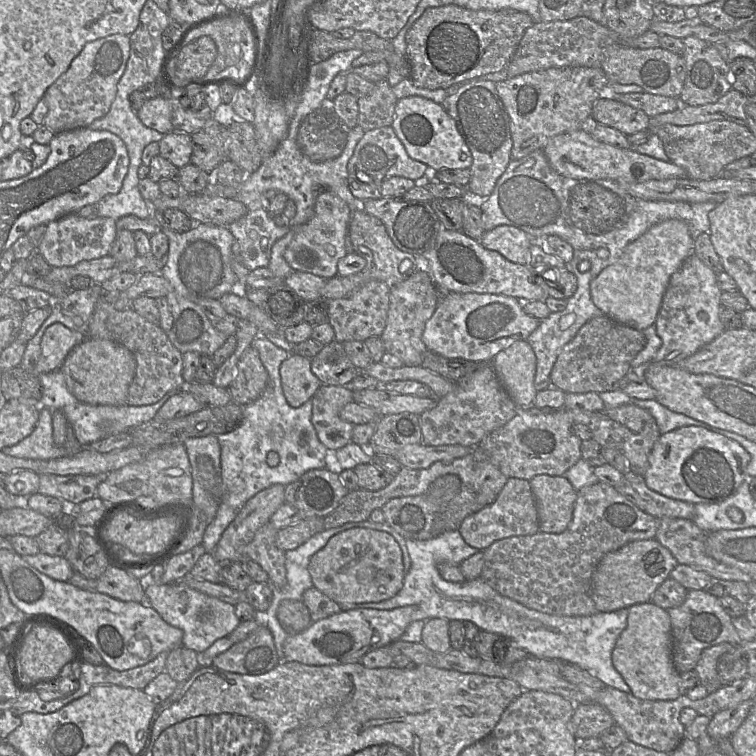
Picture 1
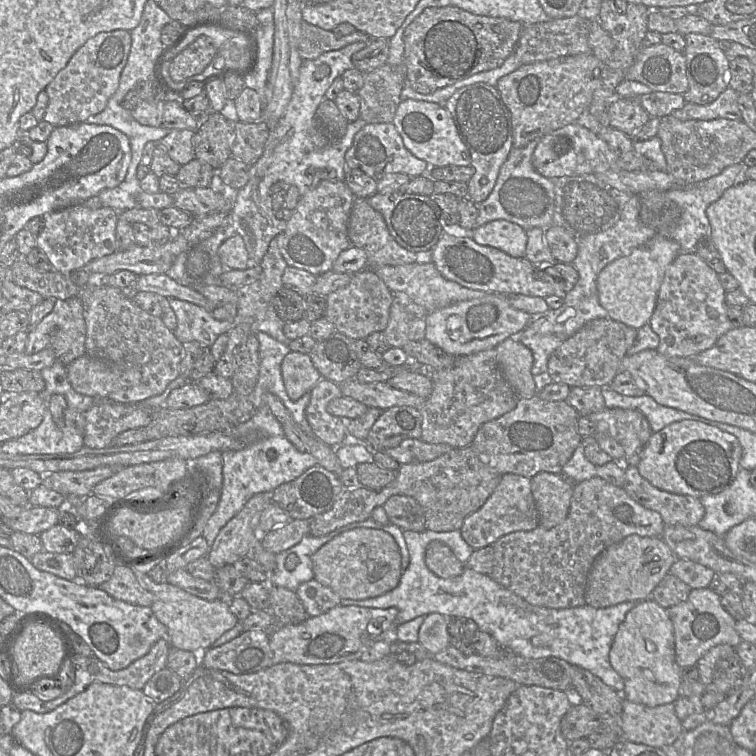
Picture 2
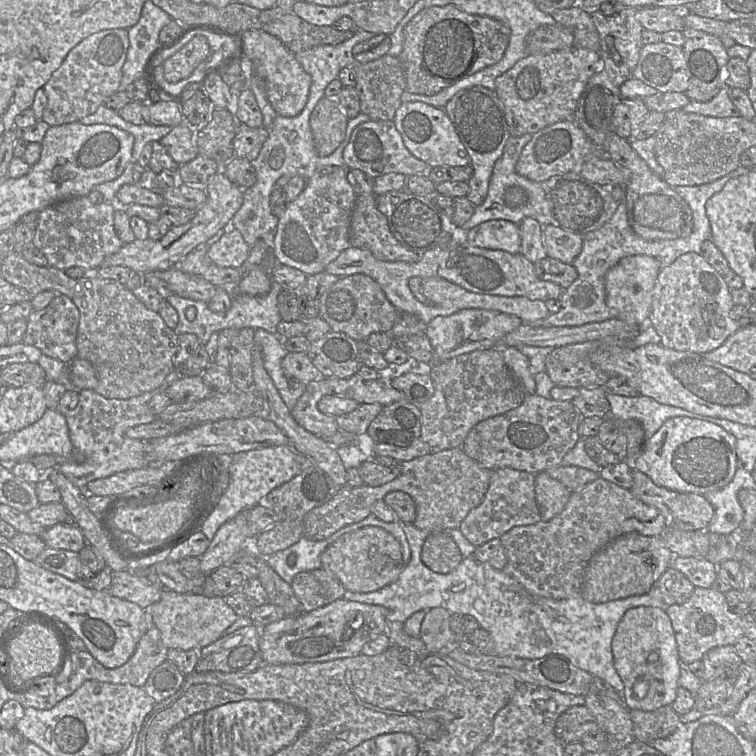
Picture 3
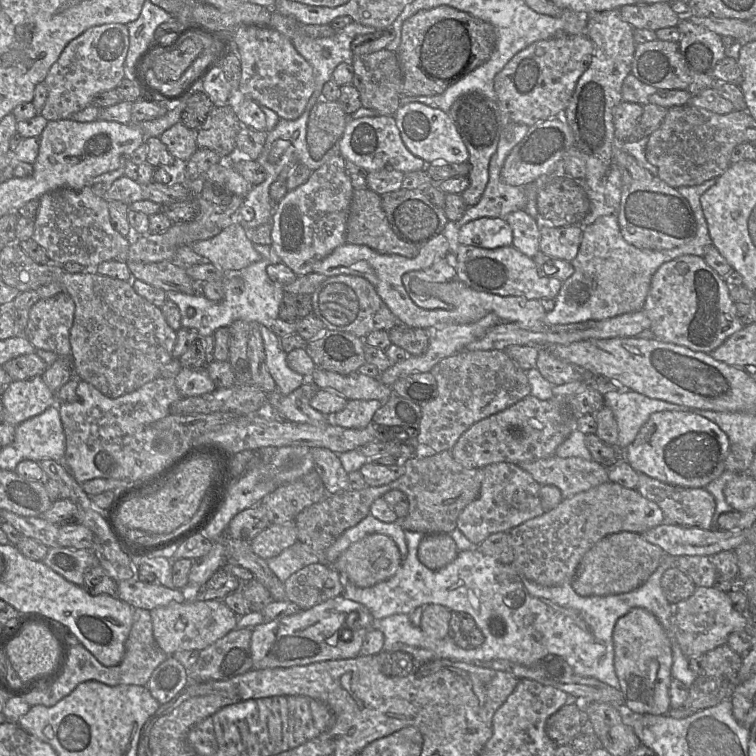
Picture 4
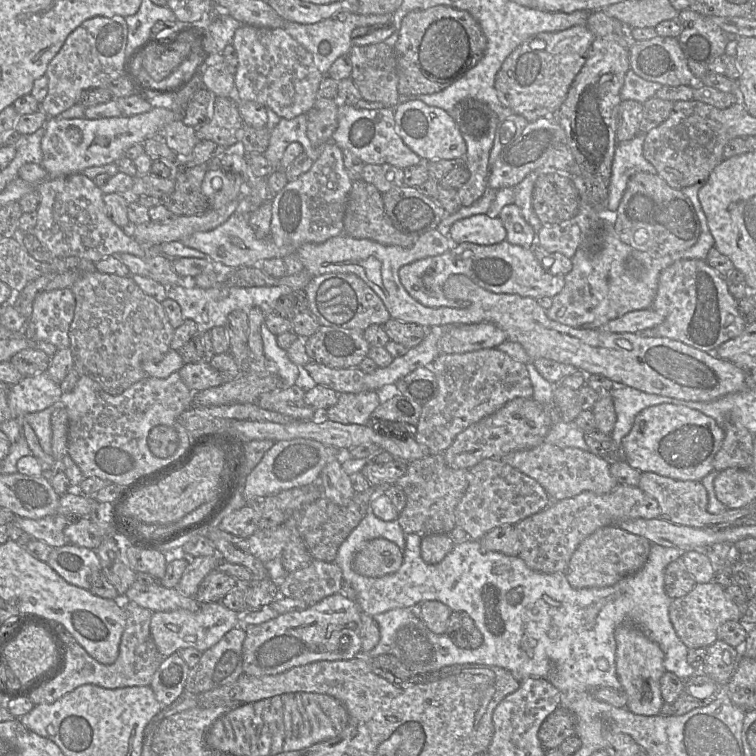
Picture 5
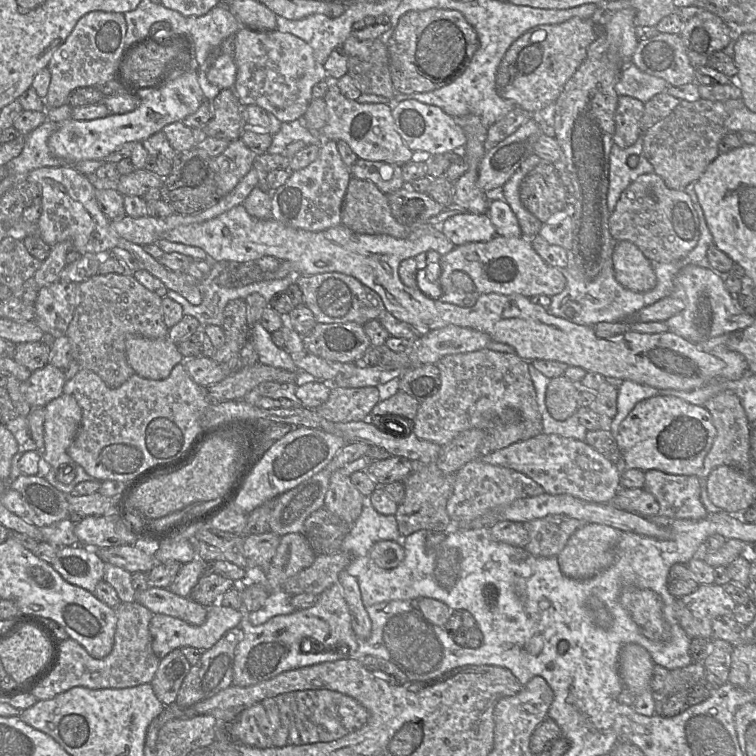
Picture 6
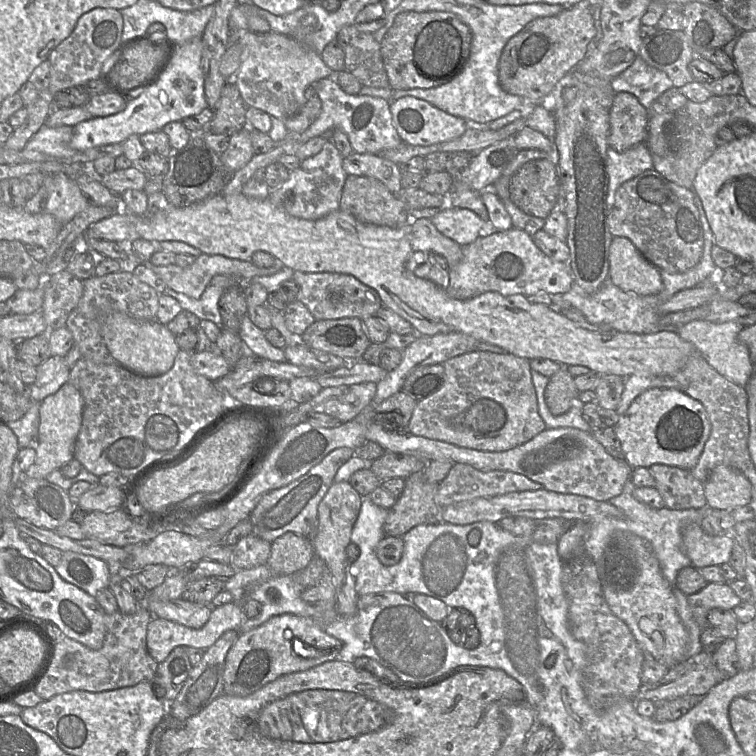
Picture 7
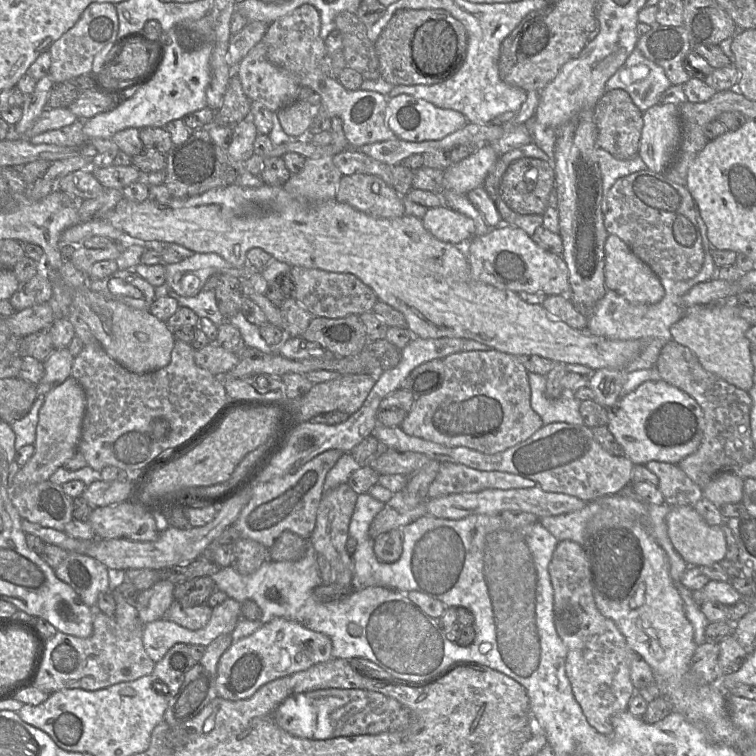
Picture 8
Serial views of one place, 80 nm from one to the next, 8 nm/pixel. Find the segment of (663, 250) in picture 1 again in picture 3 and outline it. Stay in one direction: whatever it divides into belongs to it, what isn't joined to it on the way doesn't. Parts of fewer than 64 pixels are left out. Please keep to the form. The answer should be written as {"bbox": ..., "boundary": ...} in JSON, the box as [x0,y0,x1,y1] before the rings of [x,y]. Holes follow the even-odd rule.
{"bbox":[605,255,661,326],"boundary":[[[634,255],[623,258],[606,273],[605,300],[607,306],[613,310],[613,318],[628,325],[644,326],[648,323],[653,290],[661,269],[657,259],[647,255]]]}

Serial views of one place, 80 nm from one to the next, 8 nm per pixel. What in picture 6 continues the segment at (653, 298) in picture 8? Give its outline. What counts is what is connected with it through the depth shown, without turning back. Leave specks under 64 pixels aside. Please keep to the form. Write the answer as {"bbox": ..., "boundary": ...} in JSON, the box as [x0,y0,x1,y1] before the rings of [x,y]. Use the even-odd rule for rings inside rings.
{"bbox":[612,241,657,292],"boundary":[[[630,241],[615,243],[612,254],[615,278],[623,287],[634,292],[648,292],[657,285],[651,261]]]}

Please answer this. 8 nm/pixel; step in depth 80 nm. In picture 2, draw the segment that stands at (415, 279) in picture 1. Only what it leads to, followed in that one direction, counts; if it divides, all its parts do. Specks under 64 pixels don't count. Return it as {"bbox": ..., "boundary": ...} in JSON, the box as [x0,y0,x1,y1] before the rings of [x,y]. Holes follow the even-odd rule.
{"bbox":[383,293,428,348],"boundary":[[[395,293],[390,316],[383,331],[390,347],[403,348],[407,343],[425,338],[428,311],[404,293]]]}

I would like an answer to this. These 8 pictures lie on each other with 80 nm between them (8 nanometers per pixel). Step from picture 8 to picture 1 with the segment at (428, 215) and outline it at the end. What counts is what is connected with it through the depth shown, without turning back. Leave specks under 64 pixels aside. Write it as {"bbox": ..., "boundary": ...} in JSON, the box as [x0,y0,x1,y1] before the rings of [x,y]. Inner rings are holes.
{"bbox":[478,225,532,266],"boundary":[[[500,225],[485,231],[478,241],[485,249],[498,252],[510,262],[530,266],[532,239],[513,226]]]}

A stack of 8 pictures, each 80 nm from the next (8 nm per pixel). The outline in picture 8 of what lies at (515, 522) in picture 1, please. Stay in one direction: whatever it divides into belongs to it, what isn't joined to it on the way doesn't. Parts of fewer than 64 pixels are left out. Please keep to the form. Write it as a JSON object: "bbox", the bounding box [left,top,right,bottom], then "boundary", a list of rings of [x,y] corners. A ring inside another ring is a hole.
{"bbox":[428,462,535,498],"boundary":[[[442,462],[437,476],[429,486],[428,498],[485,489],[509,490],[535,486],[535,481],[521,475],[502,471],[481,471],[463,464]]]}

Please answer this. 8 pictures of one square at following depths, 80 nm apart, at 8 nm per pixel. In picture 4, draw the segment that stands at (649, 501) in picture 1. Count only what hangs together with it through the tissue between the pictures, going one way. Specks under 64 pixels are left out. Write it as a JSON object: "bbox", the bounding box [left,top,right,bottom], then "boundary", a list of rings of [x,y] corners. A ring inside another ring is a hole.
{"bbox":[636,473,715,528],"boundary":[[[639,473],[636,490],[662,510],[664,522],[687,528],[713,528],[715,500],[705,488],[684,488]]]}

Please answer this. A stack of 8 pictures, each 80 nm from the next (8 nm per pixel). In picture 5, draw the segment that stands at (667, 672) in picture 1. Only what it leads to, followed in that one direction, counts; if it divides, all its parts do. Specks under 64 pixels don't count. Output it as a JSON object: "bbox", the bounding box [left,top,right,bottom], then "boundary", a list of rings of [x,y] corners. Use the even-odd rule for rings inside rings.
{"bbox":[614,623,666,715],"boundary":[[[629,623],[618,626],[614,637],[616,641],[616,672],[622,690],[627,694],[626,708],[639,715],[659,715],[664,704],[660,679],[666,672],[662,649],[656,642],[650,640],[638,628]]]}

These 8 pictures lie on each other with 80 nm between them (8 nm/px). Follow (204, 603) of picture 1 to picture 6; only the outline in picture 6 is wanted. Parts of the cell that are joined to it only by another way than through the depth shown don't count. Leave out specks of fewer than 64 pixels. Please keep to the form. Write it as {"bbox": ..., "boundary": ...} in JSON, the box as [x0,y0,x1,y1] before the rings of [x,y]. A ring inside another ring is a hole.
{"bbox":[149,603,245,659],"boundary":[[[216,603],[208,608],[207,618],[200,626],[191,625],[179,618],[165,614],[154,614],[149,625],[152,636],[152,649],[159,659],[163,659],[171,651],[184,647],[208,650],[230,629],[240,626],[245,618],[242,610],[221,606]]]}

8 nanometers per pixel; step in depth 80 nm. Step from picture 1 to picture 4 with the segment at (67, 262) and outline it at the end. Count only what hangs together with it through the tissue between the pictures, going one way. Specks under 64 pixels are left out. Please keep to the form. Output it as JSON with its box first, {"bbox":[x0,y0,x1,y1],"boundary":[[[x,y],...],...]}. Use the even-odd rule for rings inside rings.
{"bbox":[32,187,131,270],"boundary":[[[92,187],[81,189],[61,188],[45,193],[40,197],[39,209],[35,219],[32,238],[45,250],[50,262],[64,265],[76,262],[87,270],[94,270],[99,264],[109,260],[124,260],[131,244],[131,237],[121,235],[111,224],[108,201],[94,195]]]}

